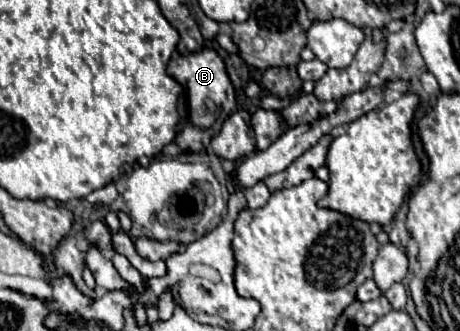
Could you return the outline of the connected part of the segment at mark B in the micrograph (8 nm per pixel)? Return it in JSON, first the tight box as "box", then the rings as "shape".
{"box":[167,47,231,153],"shape":[[[205,47],[201,53],[179,55],[171,59],[167,65],[167,73],[183,85],[183,89],[187,91],[187,101],[189,101],[189,119],[187,119],[187,125],[177,133],[175,143],[183,151],[191,151],[191,153],[205,151],[209,141],[219,133],[223,121],[227,119],[223,101],[227,99],[227,89],[231,87],[231,81],[225,71],[225,65],[213,49]]]}

